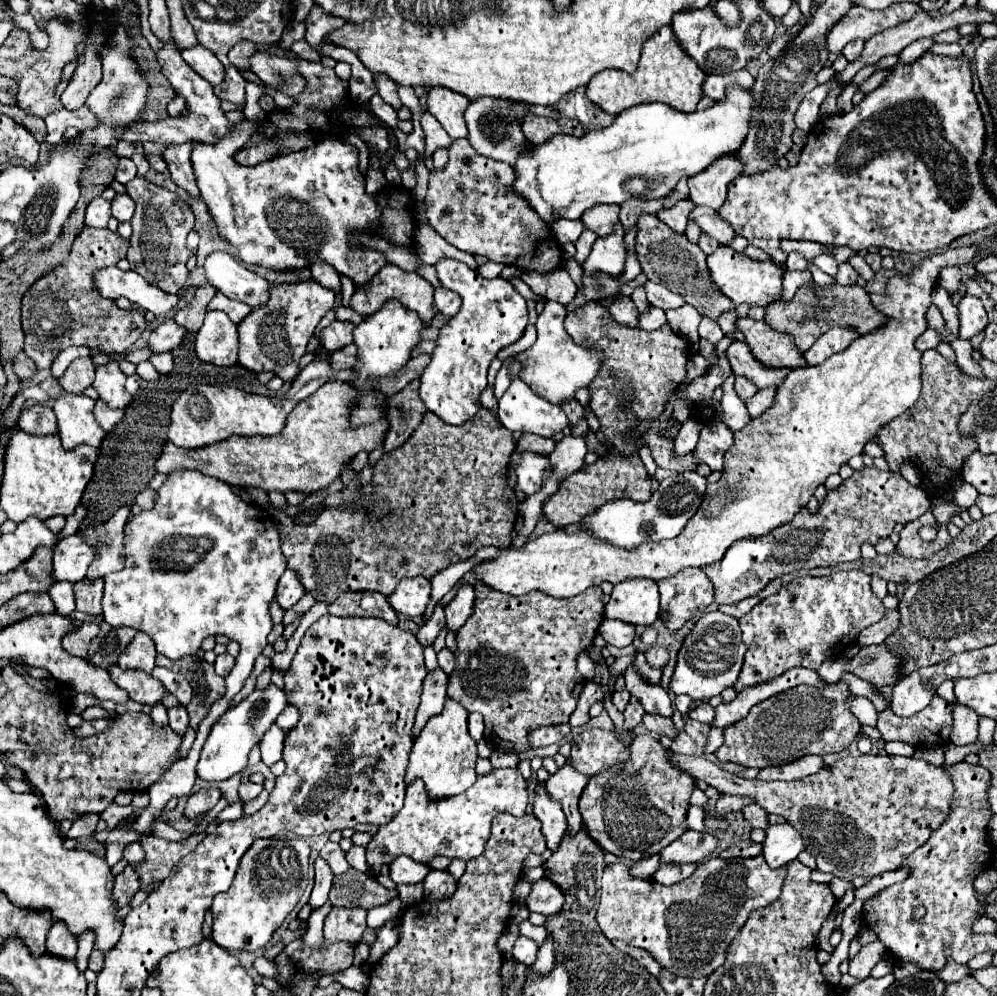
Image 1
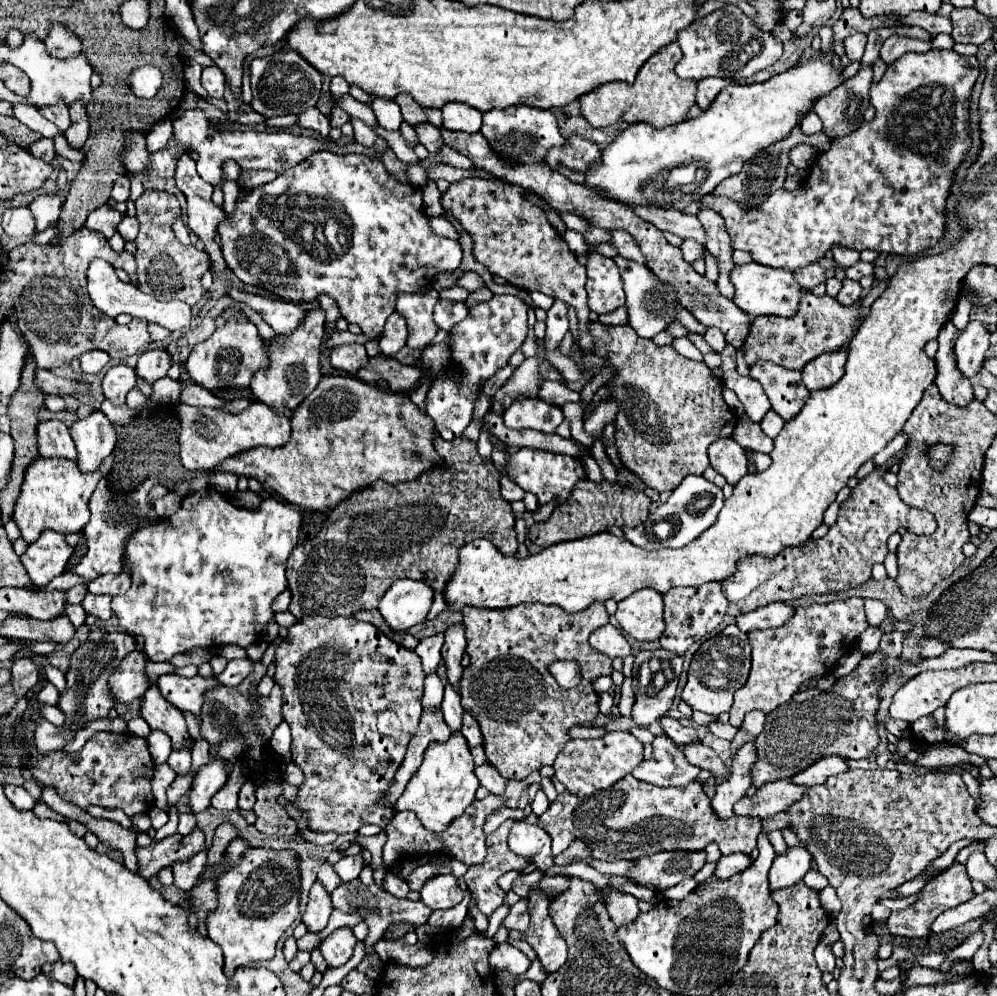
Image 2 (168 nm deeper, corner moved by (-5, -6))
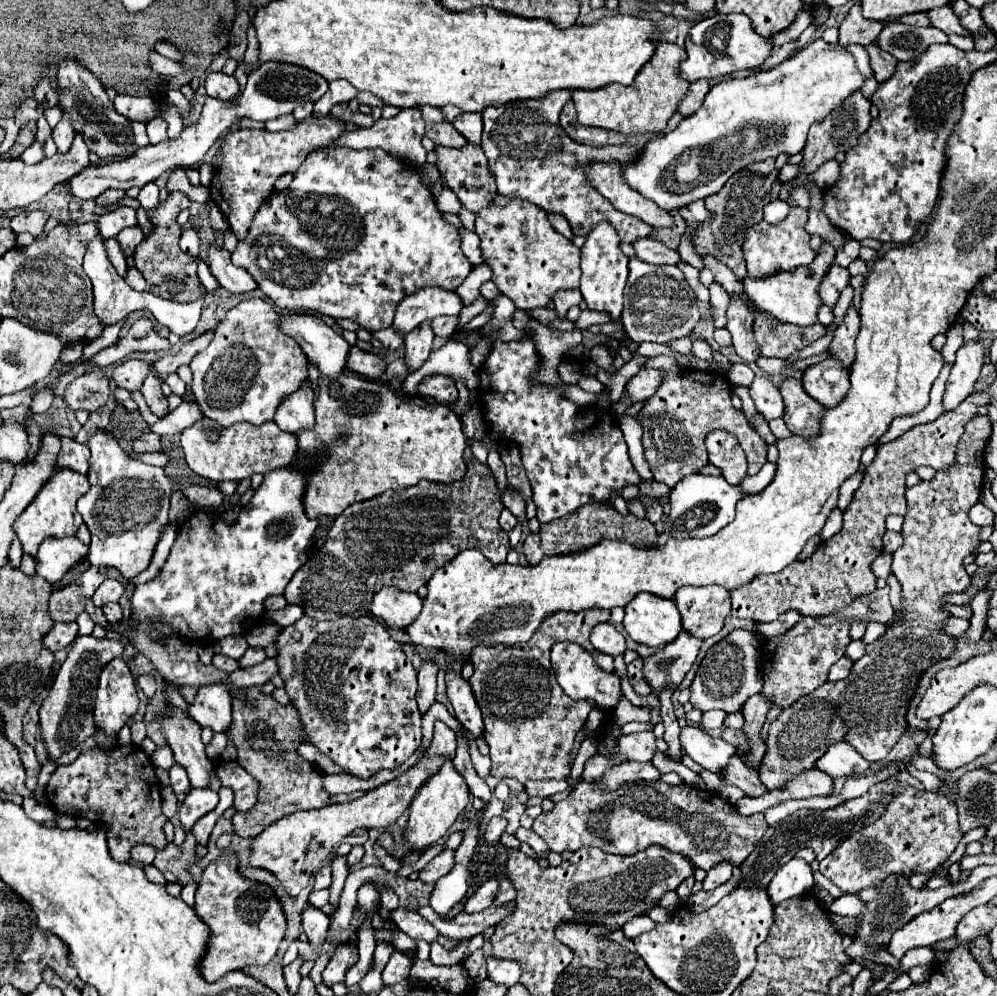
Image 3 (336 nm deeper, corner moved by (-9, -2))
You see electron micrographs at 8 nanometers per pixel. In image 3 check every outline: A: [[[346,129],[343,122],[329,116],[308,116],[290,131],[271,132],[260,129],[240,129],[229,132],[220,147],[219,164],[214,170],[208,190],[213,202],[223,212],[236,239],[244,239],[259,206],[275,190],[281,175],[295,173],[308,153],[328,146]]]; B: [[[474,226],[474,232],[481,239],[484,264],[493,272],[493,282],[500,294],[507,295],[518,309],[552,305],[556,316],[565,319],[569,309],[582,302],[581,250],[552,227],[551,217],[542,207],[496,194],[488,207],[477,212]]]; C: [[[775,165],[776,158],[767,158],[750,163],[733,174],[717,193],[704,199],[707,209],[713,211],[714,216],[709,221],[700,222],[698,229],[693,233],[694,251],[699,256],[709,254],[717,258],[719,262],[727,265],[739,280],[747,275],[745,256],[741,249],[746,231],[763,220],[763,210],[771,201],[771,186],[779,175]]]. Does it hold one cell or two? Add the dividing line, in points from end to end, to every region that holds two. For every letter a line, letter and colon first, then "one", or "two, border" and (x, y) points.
A: one
B: two, border (579, 290), (577, 288), (569, 290), (559, 289), (552, 296), (551, 304)
C: one

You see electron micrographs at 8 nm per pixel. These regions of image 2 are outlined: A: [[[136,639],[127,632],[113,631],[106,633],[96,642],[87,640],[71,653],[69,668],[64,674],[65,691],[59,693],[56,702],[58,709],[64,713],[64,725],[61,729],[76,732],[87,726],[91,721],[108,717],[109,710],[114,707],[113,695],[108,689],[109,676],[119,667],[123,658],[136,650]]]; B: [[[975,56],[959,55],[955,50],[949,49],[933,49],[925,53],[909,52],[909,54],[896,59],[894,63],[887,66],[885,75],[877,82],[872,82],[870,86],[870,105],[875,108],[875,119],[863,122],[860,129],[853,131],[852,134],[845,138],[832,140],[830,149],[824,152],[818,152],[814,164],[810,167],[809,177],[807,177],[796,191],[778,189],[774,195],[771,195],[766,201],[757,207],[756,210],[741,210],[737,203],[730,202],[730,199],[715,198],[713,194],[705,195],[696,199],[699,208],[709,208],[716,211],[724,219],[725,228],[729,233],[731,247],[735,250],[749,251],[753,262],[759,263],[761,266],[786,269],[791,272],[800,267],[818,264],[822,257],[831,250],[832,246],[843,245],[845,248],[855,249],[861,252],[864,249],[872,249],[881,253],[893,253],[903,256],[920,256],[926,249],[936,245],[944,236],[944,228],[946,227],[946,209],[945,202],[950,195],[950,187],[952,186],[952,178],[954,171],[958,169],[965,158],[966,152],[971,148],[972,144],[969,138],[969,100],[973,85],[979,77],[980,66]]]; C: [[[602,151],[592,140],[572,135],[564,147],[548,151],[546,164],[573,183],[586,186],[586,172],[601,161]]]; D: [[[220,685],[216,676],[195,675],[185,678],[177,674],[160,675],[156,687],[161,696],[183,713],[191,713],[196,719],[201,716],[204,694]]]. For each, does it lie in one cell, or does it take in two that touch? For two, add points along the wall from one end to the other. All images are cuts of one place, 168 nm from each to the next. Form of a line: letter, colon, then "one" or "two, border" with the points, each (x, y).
A: one
B: one
C: one
D: one

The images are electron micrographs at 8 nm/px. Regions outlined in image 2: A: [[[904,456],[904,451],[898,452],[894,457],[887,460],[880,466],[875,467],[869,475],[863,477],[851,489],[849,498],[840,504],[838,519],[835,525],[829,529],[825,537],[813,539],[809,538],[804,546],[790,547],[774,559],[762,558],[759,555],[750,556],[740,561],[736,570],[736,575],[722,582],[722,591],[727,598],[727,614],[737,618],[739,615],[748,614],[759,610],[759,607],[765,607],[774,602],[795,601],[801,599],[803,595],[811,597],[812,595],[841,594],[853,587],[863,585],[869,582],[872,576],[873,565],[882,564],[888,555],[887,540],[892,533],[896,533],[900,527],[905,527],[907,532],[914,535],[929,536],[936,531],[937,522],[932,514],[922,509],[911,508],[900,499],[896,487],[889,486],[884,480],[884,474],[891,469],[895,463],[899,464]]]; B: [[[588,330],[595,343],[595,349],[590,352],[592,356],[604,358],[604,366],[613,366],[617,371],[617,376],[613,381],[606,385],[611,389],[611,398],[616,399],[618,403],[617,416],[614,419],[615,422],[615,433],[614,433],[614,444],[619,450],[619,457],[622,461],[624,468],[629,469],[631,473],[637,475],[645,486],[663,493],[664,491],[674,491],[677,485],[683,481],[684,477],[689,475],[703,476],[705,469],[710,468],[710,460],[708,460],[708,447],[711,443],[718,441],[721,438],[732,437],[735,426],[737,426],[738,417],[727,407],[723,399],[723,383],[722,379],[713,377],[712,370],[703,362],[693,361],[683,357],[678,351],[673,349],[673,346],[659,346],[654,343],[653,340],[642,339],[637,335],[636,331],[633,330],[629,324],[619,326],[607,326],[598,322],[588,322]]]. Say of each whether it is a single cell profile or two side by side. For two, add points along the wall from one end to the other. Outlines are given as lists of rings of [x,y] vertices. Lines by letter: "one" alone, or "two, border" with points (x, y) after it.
A: one
B: one

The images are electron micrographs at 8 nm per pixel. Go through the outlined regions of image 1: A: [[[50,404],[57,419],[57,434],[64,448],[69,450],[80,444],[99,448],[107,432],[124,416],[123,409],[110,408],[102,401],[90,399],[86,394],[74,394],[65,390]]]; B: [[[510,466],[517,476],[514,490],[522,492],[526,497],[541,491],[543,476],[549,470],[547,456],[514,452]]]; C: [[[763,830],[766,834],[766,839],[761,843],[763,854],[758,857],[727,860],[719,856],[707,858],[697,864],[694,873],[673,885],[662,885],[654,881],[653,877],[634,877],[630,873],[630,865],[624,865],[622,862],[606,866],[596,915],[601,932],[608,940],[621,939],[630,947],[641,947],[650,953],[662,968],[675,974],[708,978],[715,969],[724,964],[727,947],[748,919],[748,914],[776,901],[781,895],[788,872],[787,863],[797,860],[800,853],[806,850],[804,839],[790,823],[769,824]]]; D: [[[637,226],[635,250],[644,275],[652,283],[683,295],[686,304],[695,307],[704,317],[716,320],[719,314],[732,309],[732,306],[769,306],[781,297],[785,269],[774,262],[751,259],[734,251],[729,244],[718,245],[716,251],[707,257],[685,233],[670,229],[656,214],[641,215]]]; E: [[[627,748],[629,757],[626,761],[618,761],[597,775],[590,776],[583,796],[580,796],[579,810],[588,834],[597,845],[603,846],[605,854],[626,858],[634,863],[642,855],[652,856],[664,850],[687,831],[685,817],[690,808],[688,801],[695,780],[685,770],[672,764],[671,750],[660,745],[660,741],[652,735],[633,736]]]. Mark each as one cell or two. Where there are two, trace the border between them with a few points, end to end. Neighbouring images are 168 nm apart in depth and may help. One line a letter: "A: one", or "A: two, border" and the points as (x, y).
A: two, border (95, 400), (92, 410), (94, 419), (107, 431)
B: one
C: two, border (763, 853), (764, 860), (770, 867), (786, 866)
D: two, border (707, 257), (705, 263), (711, 282), (733, 305)
E: one

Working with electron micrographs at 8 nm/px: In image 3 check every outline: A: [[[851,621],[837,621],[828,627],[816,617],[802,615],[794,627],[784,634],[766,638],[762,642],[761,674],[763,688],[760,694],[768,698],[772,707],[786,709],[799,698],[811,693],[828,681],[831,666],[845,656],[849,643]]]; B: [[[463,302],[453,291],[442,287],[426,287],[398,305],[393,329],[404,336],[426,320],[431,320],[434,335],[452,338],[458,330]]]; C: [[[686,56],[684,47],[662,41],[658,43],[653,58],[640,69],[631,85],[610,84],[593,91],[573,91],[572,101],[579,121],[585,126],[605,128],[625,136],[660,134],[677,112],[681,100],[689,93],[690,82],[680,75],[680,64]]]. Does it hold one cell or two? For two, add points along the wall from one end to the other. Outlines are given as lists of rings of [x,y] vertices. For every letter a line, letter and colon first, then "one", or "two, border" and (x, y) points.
A: one
B: two, border (459, 316), (440, 314), (431, 320)
C: one

